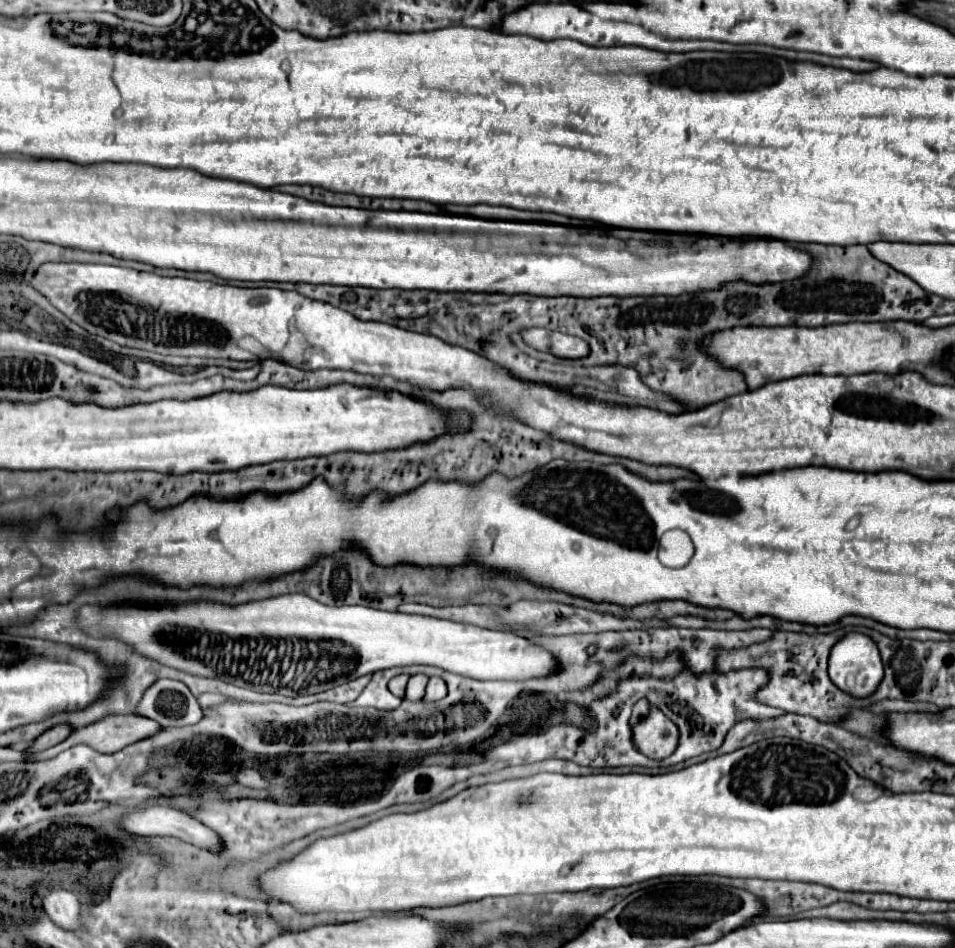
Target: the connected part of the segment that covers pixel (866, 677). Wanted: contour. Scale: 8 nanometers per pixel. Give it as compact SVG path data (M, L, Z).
M849 632L843 638L839 638L839 642L831 648L831 654L829 654L829 676L835 686L839 686L841 690L857 698L863 698L875 692L875 686L879 686L883 678L883 662L873 638L861 632Z

